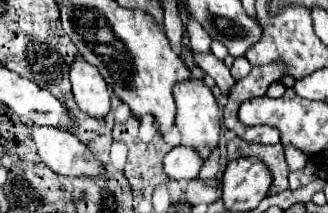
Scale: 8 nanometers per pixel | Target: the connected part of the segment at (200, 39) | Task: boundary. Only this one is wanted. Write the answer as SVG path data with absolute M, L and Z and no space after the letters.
M190 18L188 20L188 26L186 26L186 32L190 36L192 50L196 50L196 52L210 52L212 38L208 36L208 32L198 22L192 22L192 18Z

